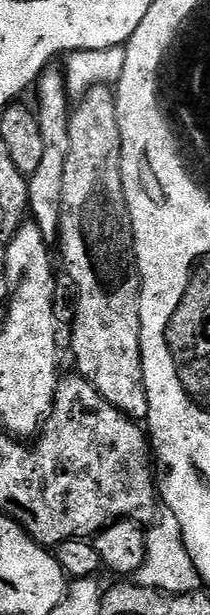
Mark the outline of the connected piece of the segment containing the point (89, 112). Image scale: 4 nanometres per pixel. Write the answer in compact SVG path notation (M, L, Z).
M96 85L82 96L74 104L71 120L69 121L69 157L65 161L65 182L61 185L61 225L59 226L59 238L57 240L59 251L63 254L63 263L66 274L70 275L75 287L79 291L79 300L77 301L77 313L75 314L74 323L70 324L71 331L71 351L75 354L75 363L78 374L84 379L88 379L93 385L93 389L97 389L97 393L101 393L101 397L105 397L105 401L109 401L109 405L113 405L121 413L125 413L130 419L136 421L146 420L149 413L149 401L147 400L147 390L145 389L145 381L143 380L143 358L141 357L141 309L139 308L139 269L135 265L135 238L131 232L131 218L129 217L129 209L125 201L125 189L121 181L121 129L117 121L117 105L115 104L115 91L107 85Z

